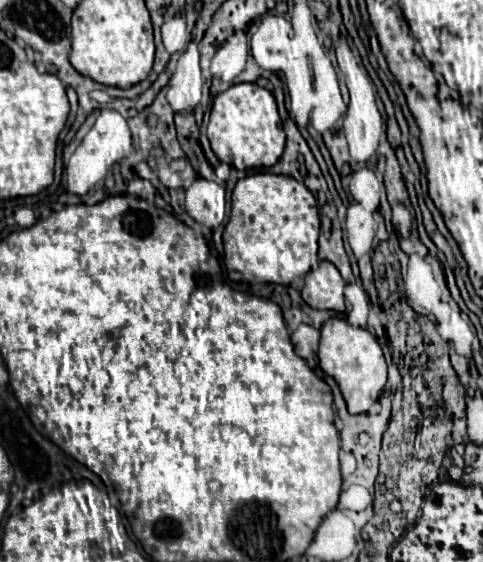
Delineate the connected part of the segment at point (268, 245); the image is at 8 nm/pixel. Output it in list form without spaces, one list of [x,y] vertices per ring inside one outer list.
[[[250,174],[232,190],[230,220],[224,228],[224,266],[234,282],[290,284],[318,262],[320,218],[312,192],[292,176]]]

